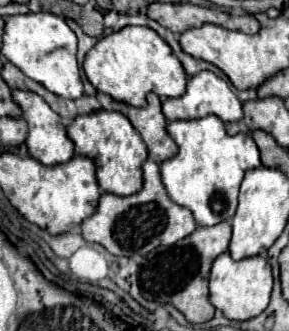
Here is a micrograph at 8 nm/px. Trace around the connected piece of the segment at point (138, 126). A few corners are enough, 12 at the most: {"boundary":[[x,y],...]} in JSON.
{"boundary":[[155,93],[147,107],[113,101],[149,149],[163,163],[177,153]]}

